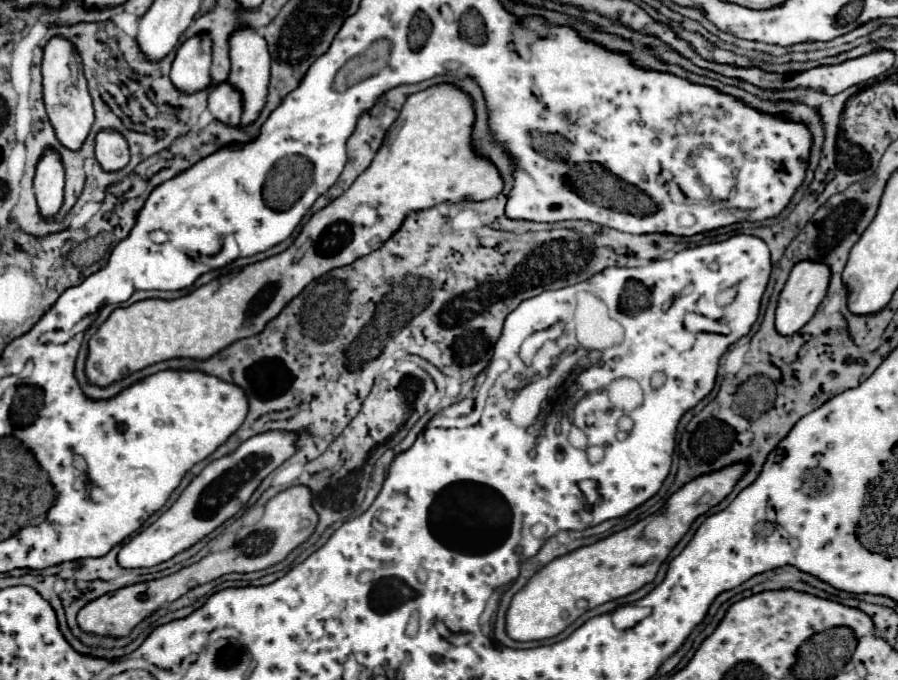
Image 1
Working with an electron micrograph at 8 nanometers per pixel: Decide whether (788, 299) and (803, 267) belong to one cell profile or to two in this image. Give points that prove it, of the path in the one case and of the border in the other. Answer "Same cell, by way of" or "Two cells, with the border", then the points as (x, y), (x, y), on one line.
Same cell, by way of (793, 283)

